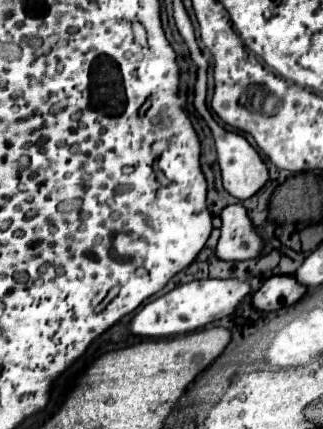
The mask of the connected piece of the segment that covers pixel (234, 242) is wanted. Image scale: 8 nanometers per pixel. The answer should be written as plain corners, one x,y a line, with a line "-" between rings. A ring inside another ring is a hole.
241,204
223,208
221,238
217,256
221,260
253,260
263,252
263,238
255,232
247,210

